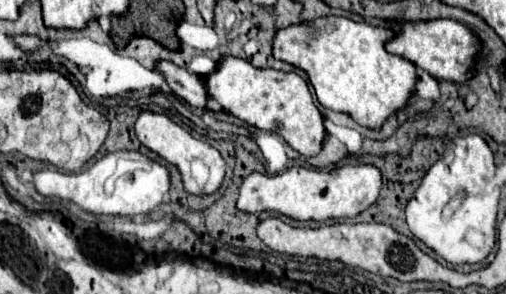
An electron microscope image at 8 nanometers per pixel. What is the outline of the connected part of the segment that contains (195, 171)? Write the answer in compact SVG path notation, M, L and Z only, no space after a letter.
M144 111L136 121L136 137L150 151L158 153L170 165L178 167L184 189L190 195L212 195L220 189L224 173L226 173L226 163L224 163L222 155L212 145L194 139L188 131L184 131L180 125L176 125L170 117L160 115L160 113Z

